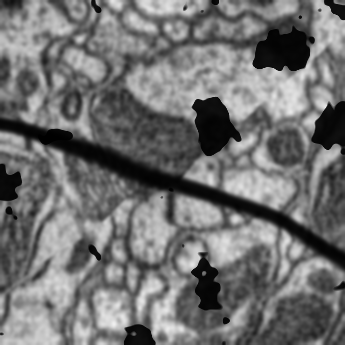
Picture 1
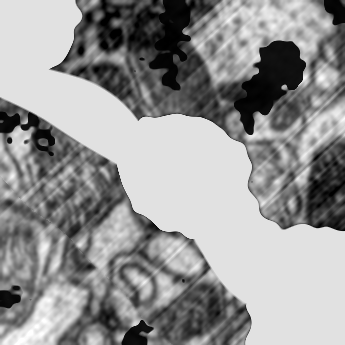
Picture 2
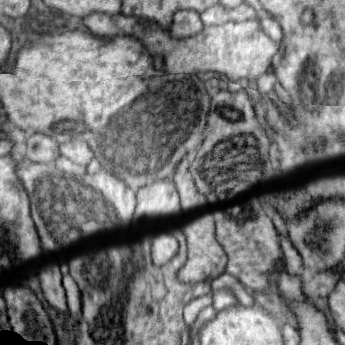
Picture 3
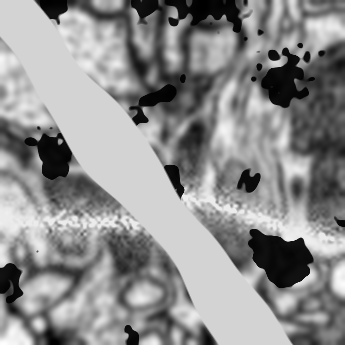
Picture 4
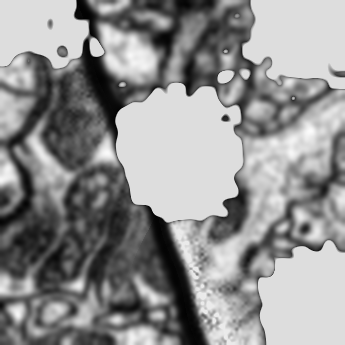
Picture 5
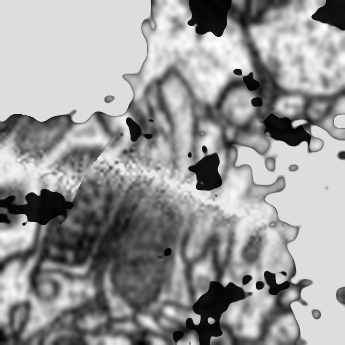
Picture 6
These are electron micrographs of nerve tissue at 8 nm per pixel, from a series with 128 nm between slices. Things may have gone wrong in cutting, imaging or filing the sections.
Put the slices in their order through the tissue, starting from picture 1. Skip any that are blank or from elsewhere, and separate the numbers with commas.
1, 2, 3, 4, 5, 6

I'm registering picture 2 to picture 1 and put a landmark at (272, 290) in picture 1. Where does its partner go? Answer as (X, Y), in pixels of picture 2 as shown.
(217, 333)

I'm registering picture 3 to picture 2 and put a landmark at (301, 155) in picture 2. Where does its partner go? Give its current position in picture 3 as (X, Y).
(28, 193)

